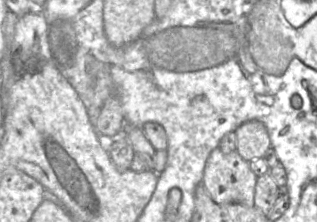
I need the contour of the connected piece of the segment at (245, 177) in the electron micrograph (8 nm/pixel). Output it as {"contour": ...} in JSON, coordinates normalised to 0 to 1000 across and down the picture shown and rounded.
{"contour":[[[685,662],[650,725],[634,829],[685,919],[798,928],[811,802],[744,676],[703,685]]]}

